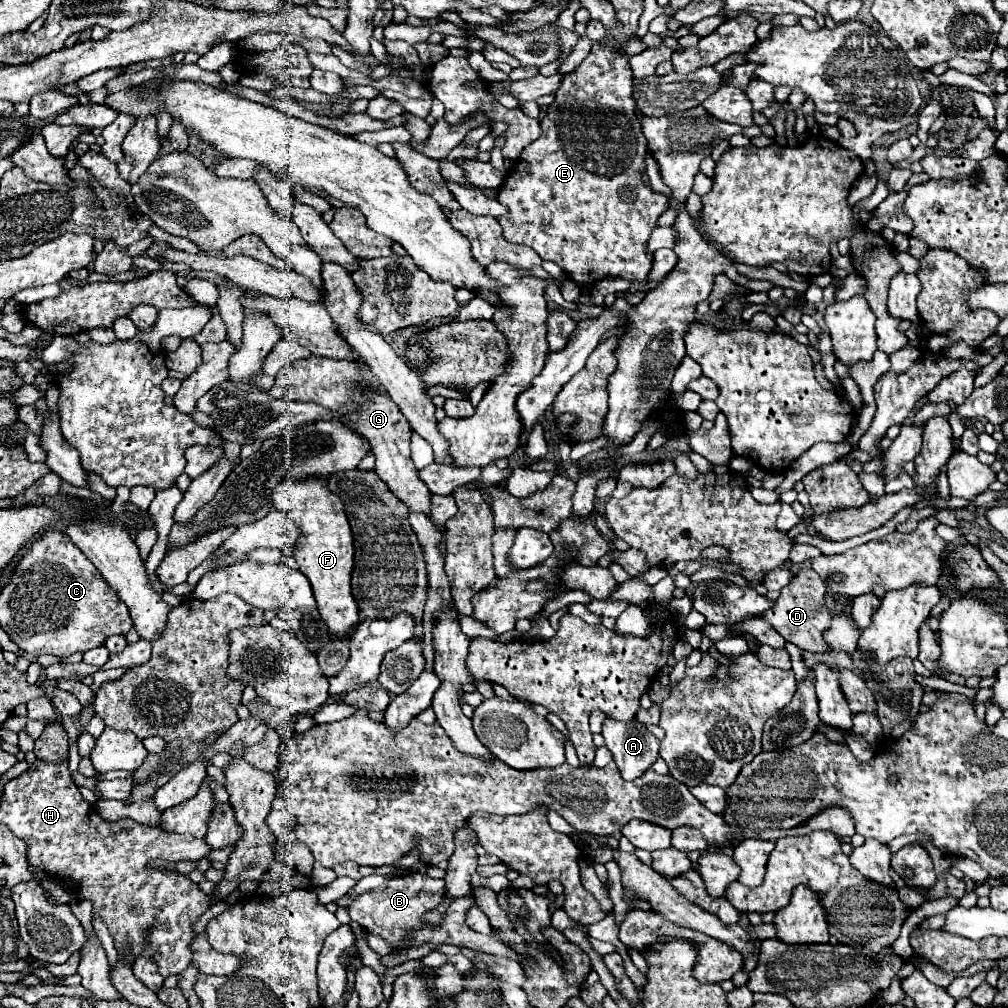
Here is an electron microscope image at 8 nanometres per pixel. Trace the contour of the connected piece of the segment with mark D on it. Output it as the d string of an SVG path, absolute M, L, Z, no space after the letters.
M811 568L801 570L793 576L793 580L781 590L781 596L777 598L775 606L763 614L767 622L775 626L775 630L787 640L799 646L801 650L809 652L829 652L829 644L825 644L823 632L829 628L831 612L825 608L825 584L821 582L821 576L813 572Z

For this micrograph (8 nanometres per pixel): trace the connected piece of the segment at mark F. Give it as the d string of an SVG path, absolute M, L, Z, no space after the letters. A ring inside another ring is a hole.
M323 478L311 480L283 480L273 492L273 506L293 518L301 528L301 538L295 546L295 560L299 570L309 578L313 586L313 596L317 600L317 610L323 616L329 632L347 640L359 622L357 604L351 594L351 570L353 570L353 540L349 520L345 516L343 504L337 494L333 494Z

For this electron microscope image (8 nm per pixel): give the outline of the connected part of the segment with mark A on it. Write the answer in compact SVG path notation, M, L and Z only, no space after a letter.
M607 718L603 724L603 738L625 780L643 776L657 760L659 740L637 720L617 722Z

